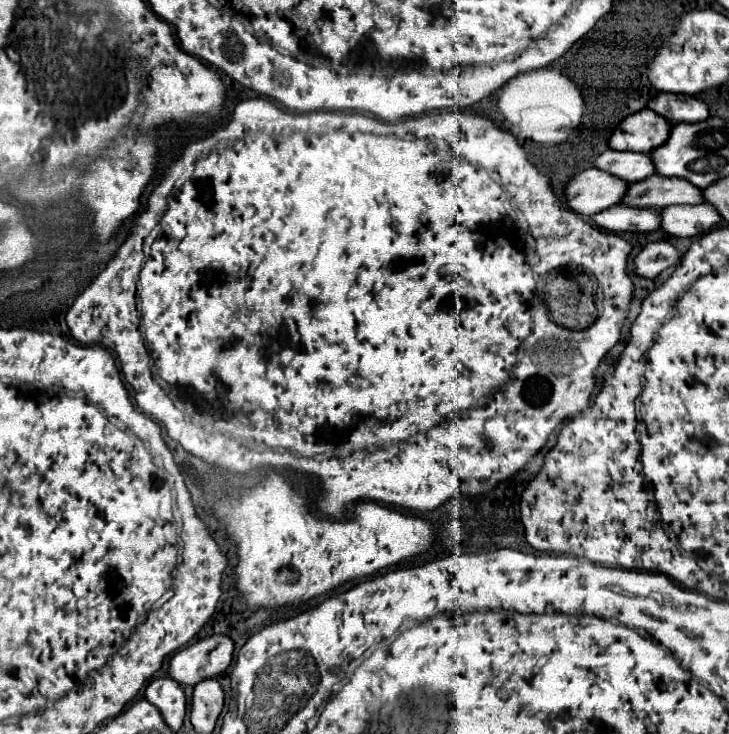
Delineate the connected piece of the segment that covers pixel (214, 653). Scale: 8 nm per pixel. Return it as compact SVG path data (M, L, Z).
M212 635L182 651L168 663L168 675L178 685L198 685L204 679L216 677L232 663L234 643L226 635Z

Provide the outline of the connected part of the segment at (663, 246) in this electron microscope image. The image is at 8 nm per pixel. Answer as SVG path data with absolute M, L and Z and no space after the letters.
M656 241L648 243L634 259L634 271L638 277L654 279L658 277L664 269L678 265L682 259L680 251L668 243L668 241Z

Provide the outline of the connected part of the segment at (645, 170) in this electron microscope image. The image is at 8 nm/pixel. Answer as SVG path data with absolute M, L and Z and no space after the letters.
M604 151L596 157L594 167L606 171L626 183L642 181L652 173L652 161L648 161L646 153L632 153L632 151Z

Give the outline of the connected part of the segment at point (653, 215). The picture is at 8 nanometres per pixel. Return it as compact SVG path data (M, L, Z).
M614 205L590 217L594 225L610 233L648 233L658 229L658 211L656 209L634 209L626 205Z

